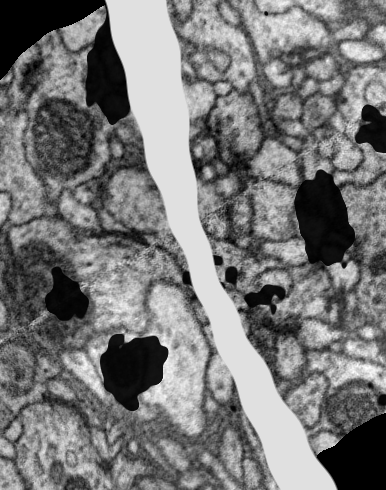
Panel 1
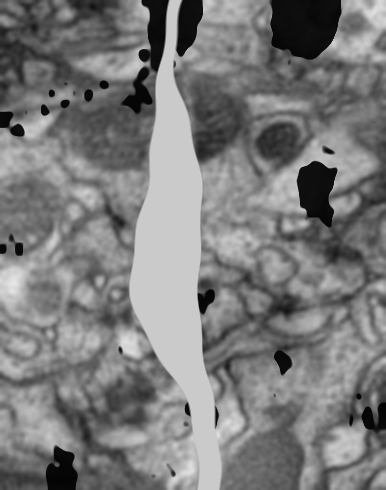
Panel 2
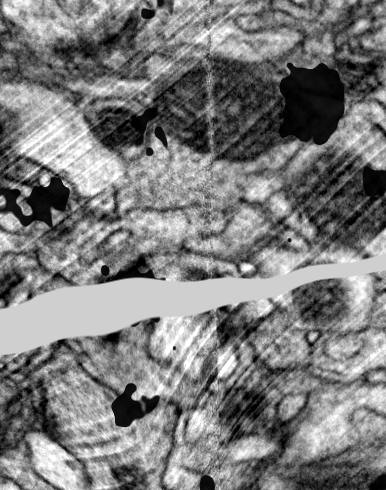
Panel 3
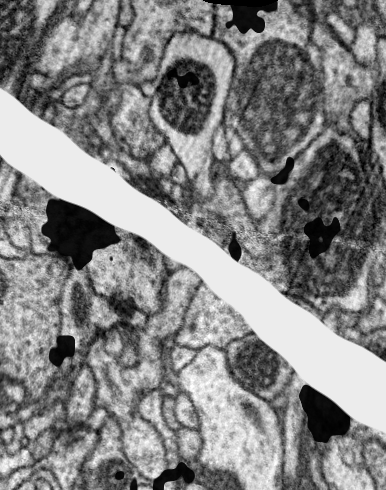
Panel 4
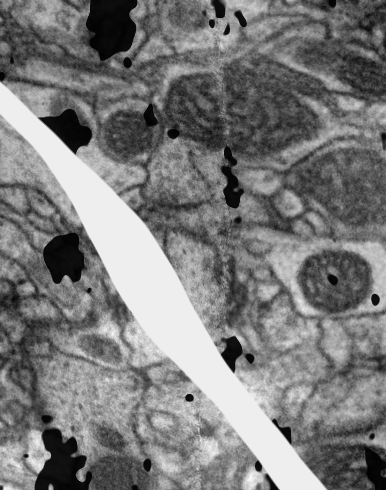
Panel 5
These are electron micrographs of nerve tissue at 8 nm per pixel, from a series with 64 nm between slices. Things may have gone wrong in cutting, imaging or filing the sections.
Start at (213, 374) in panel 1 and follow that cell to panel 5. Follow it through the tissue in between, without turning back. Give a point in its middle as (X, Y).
(40, 203)

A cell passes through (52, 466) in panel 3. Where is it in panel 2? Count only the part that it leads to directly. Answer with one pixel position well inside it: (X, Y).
(341, 446)

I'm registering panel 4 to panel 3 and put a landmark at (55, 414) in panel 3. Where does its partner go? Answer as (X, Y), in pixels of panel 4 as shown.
(0, 361)

